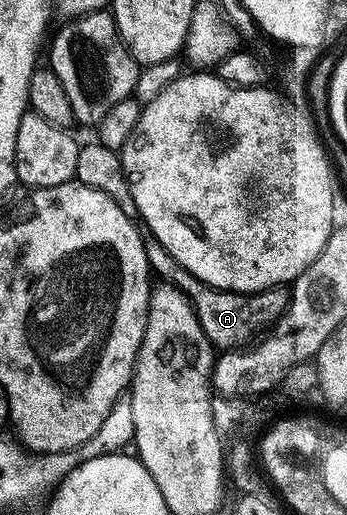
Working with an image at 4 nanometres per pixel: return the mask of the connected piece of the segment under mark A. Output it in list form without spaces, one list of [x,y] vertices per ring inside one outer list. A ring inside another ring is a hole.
[[[175,264],[170,267],[172,286],[182,290],[190,298],[194,310],[198,314],[201,328],[216,351],[242,351],[252,345],[251,337],[262,326],[278,323],[284,317],[285,311],[292,305],[292,295],[283,294],[282,289],[276,288],[258,294],[232,294],[226,290],[205,288],[198,278],[194,278],[183,266]]]

